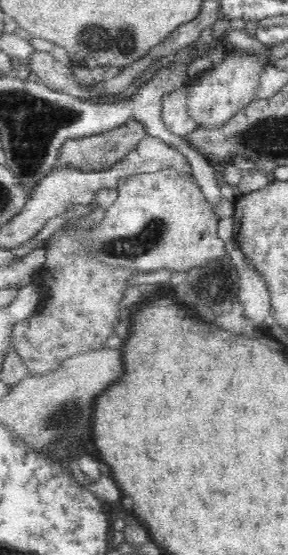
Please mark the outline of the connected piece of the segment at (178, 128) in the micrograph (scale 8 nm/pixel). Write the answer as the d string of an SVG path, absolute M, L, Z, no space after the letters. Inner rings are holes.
M184 87L162 97L161 120L174 136L182 137L195 129L195 124L187 118L185 112Z

